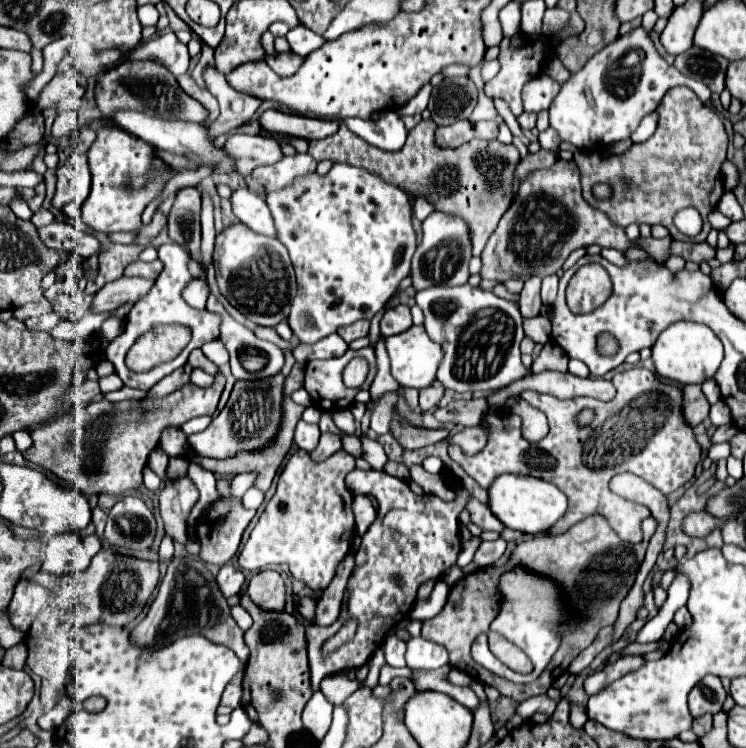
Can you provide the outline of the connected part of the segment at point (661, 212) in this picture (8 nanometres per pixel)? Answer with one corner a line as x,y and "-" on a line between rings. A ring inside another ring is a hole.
673,88
667,92
663,102
657,108
659,126
657,132
643,144
633,144
627,152
619,156
599,158
597,152
577,150
575,164
581,172
581,188
583,198
593,208
605,212
609,220
621,228
629,224
661,224
669,228
675,240
683,240
683,236
675,224
673,216
681,208
697,208
703,218
703,230
693,238
695,242
703,242
711,230
707,222
707,214
717,206
723,188
721,164
727,154
727,132
719,114
709,106
699,102
699,98
689,88
-
597,182
607,182
613,186
611,200
595,200
591,188

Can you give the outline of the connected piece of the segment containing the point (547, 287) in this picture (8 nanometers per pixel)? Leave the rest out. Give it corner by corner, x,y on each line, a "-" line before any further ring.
551,274
547,278
543,278
541,286
541,299
544,305
551,305
555,296
557,296
557,284
559,284
559,276

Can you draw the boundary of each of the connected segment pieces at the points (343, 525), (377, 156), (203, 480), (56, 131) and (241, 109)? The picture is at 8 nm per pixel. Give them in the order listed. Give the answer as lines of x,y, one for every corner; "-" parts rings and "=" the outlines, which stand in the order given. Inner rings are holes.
297,450
289,458
289,462
285,464
285,468
279,476
275,496
267,502
265,512
259,516
259,522
251,530
251,536
249,536
243,552
239,554
239,566
243,570
257,572
267,566
287,564
293,578
301,580
311,590
327,588
335,576
337,564
345,558
345,554
349,554
349,550
351,550
349,540
355,534
355,518
353,518
353,510
351,510
353,494
349,492
349,488
345,484
345,476
353,468
355,468
355,458
351,454
347,454
345,450
335,452
331,458
327,458
323,462
315,462
315,460
311,460
311,456
305,450
=
421,120
407,136
405,146
399,152
383,152
359,136
355,136
343,122
339,130
323,140
309,142
309,154
315,160
331,160
331,162
347,162
361,168
367,168
369,172
375,172
389,184
399,186
405,192
411,192
413,196
425,196
431,200
435,210
443,210
447,214
463,216
471,228
471,240
473,240
473,256
481,256
489,236
497,228
501,216
509,208
511,198
511,184
513,184
513,172
515,164
519,164
519,150
513,144
501,144
501,142
485,142
485,140
471,140
455,150
443,150
435,148
433,142
435,128
429,126
429,120
-
505,162
505,176
501,176
497,182
487,180
485,172
495,168
495,164
=
191,462
191,464
189,464
189,472
187,472
187,474
191,474
191,478
195,480
195,486
197,486
199,492
201,492
199,502
197,502
197,506
195,506
193,512
191,512
195,518
199,518
199,516
205,512
205,508
207,508
209,504
213,504
213,500
215,500
215,496
217,496
217,492
213,490
213,488
215,488
215,476
213,476
209,470
201,468
197,462
=
63,112
53,124
53,136
71,136
77,130
77,112
=
207,66
203,70
203,82
207,90
217,98
221,107
219,118
207,126
211,136
215,138
229,132
231,128
239,128
241,124
249,122
257,108
263,104
263,100
255,96
233,90
215,66

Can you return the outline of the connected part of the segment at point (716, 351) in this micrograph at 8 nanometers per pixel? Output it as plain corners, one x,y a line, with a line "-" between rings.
675,322
669,328
665,328
663,334
659,334
655,346
651,348
651,358
655,364
655,374
659,378
671,380
679,386
703,384
705,380
713,378
717,368
721,366
723,344
719,344
719,338
703,324

